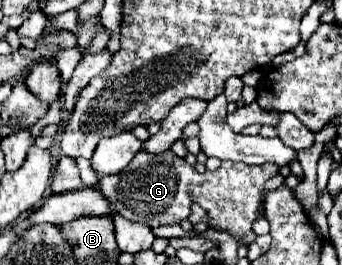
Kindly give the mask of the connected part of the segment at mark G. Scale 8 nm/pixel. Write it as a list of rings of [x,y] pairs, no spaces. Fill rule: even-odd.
[[[139,152],[131,160],[129,168],[111,176],[101,176],[99,188],[117,208],[117,212],[131,222],[143,222],[151,228],[173,226],[189,218],[189,204],[197,202],[208,213],[215,230],[229,232],[251,244],[253,238],[257,238],[257,234],[253,232],[253,222],[261,216],[265,182],[277,172],[277,164],[247,166],[243,162],[221,162],[217,170],[199,174],[193,166],[189,166],[173,152]]]

